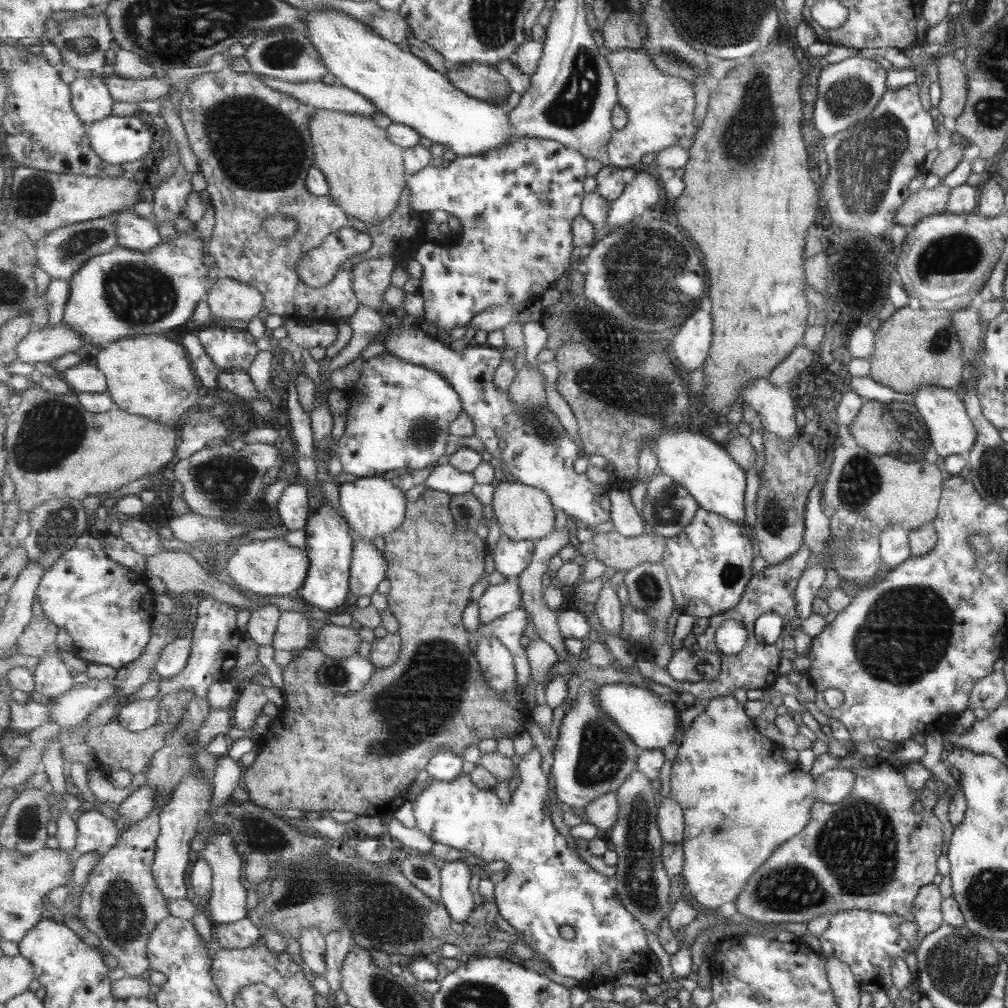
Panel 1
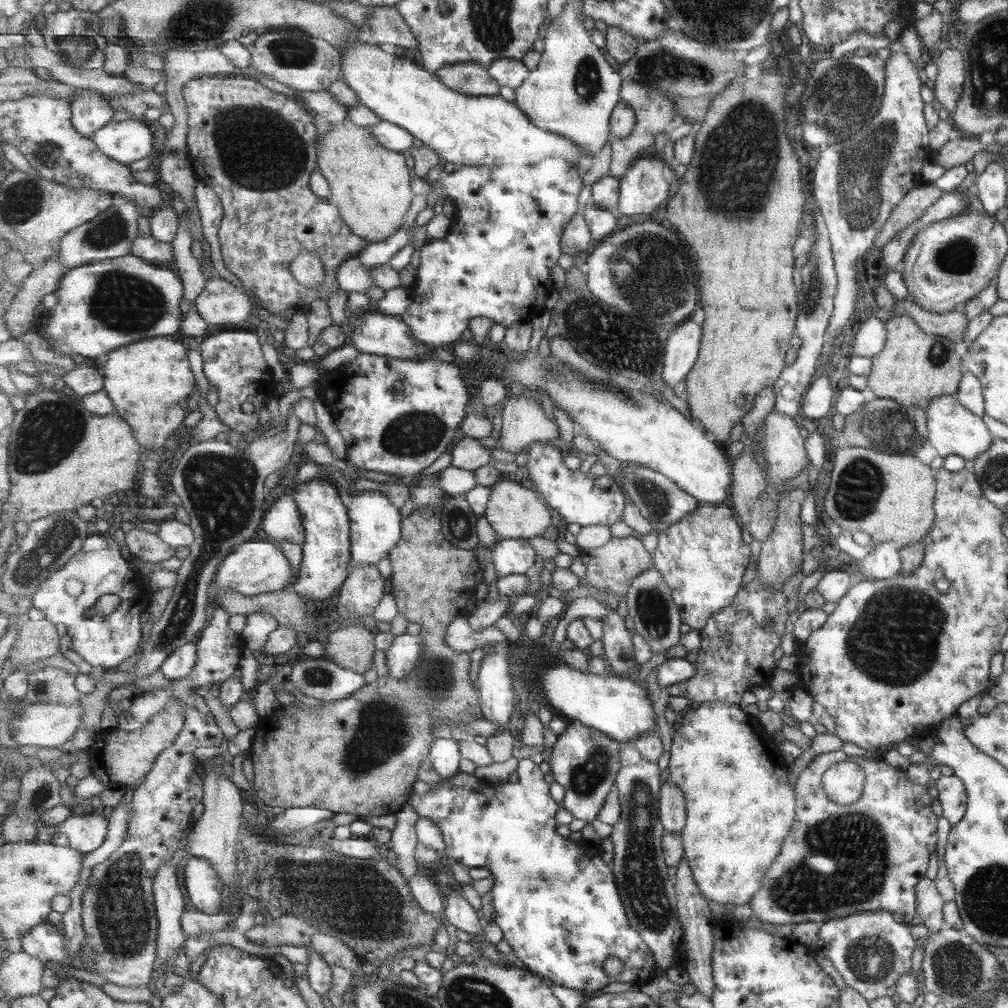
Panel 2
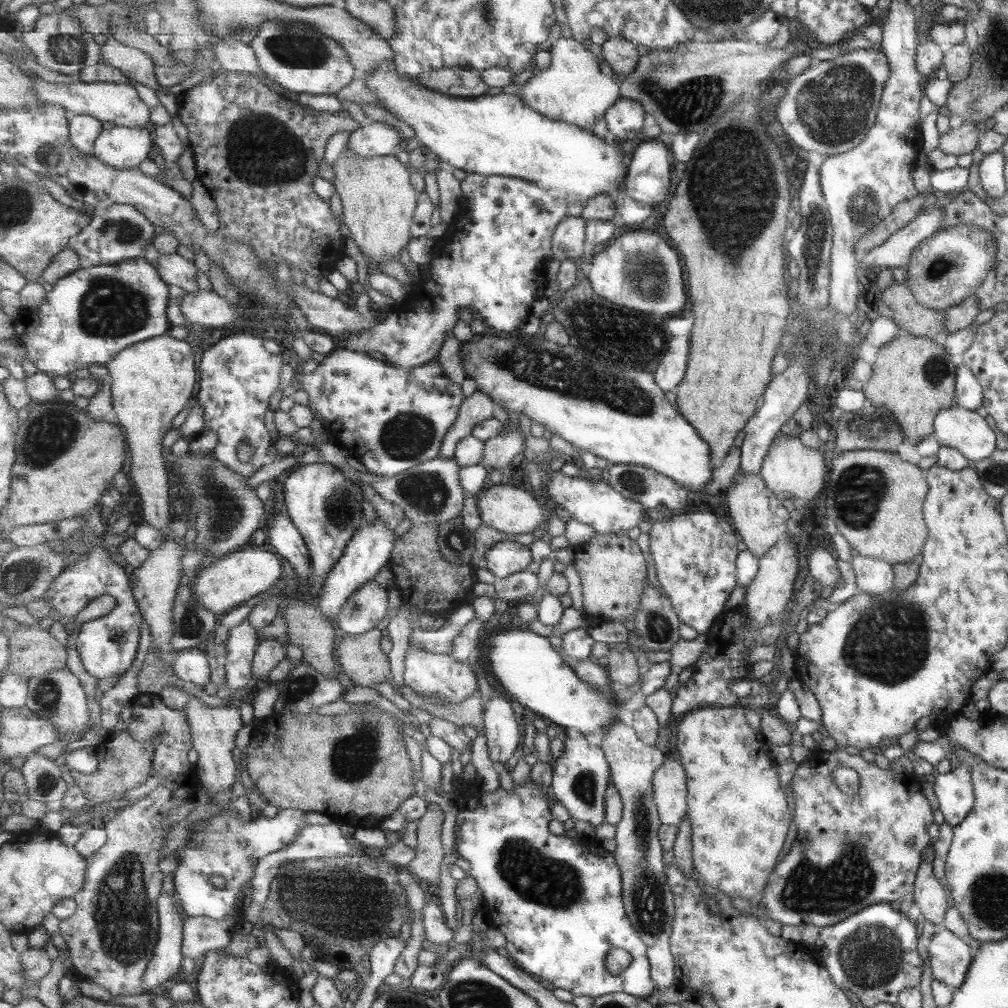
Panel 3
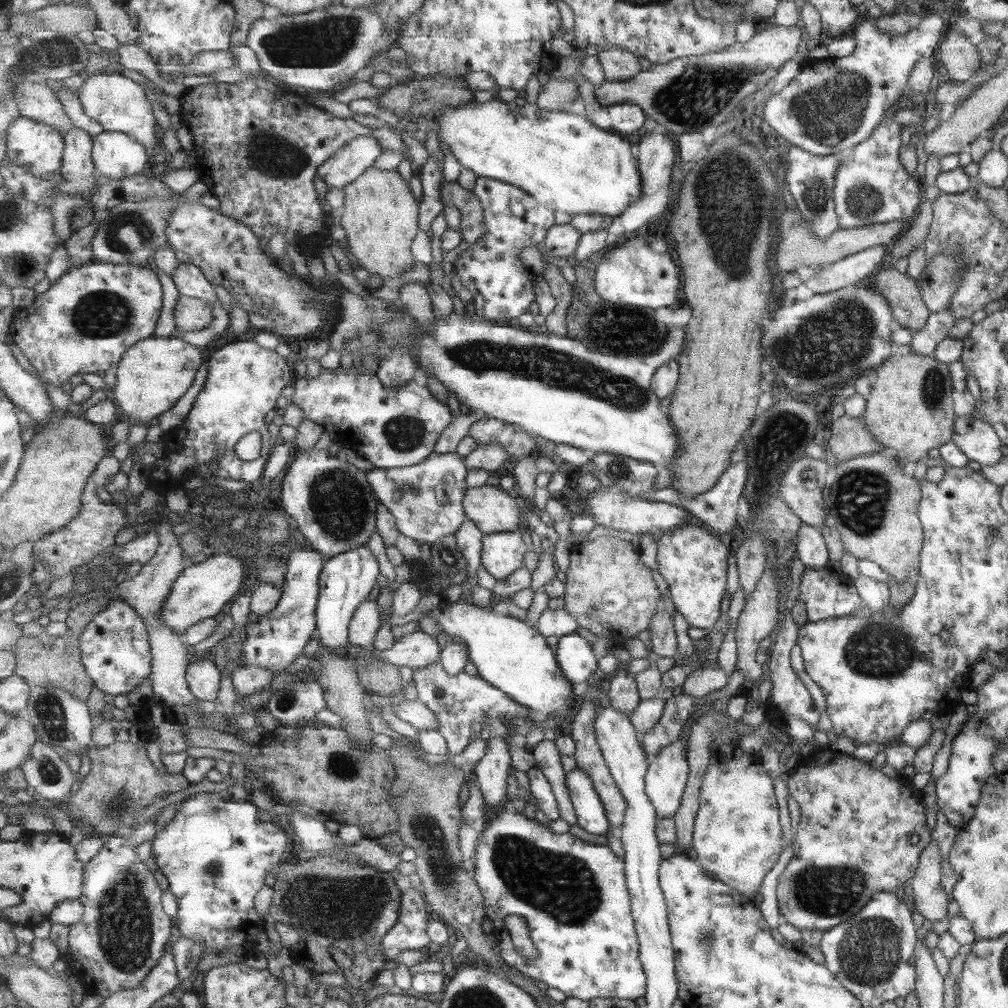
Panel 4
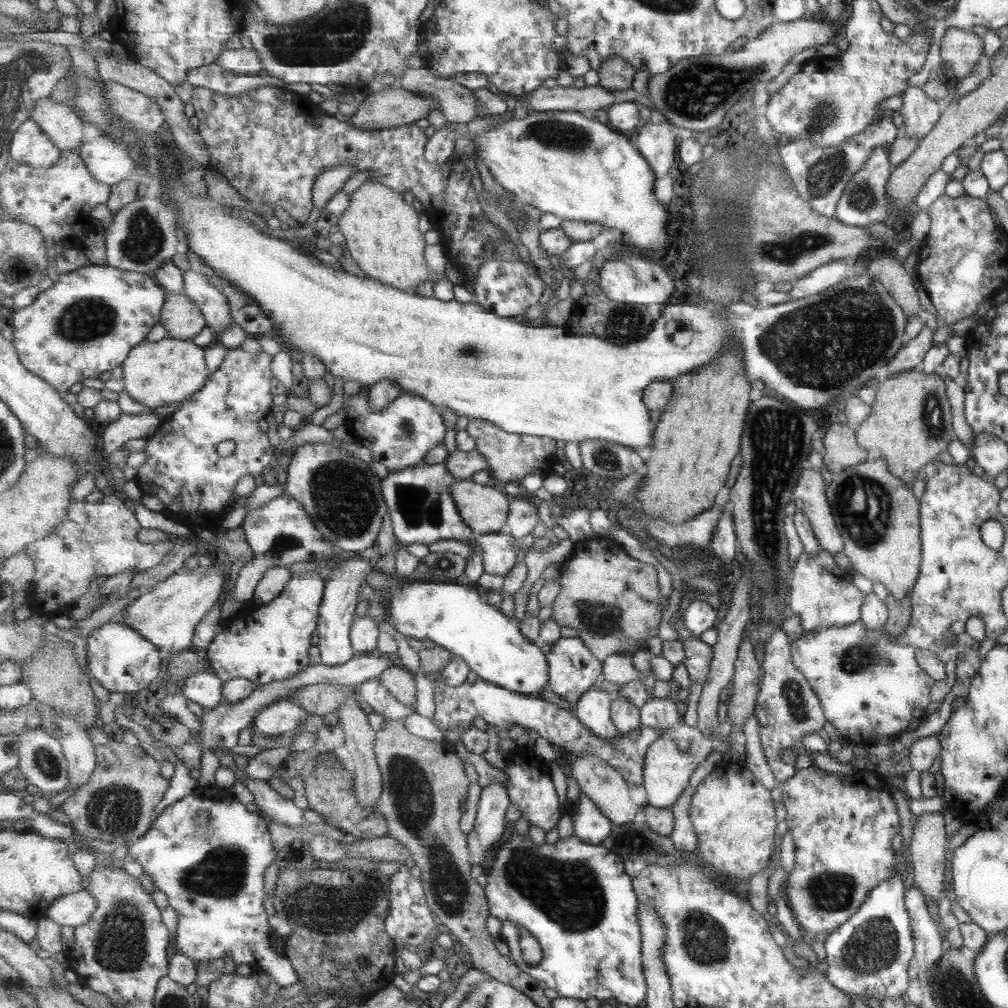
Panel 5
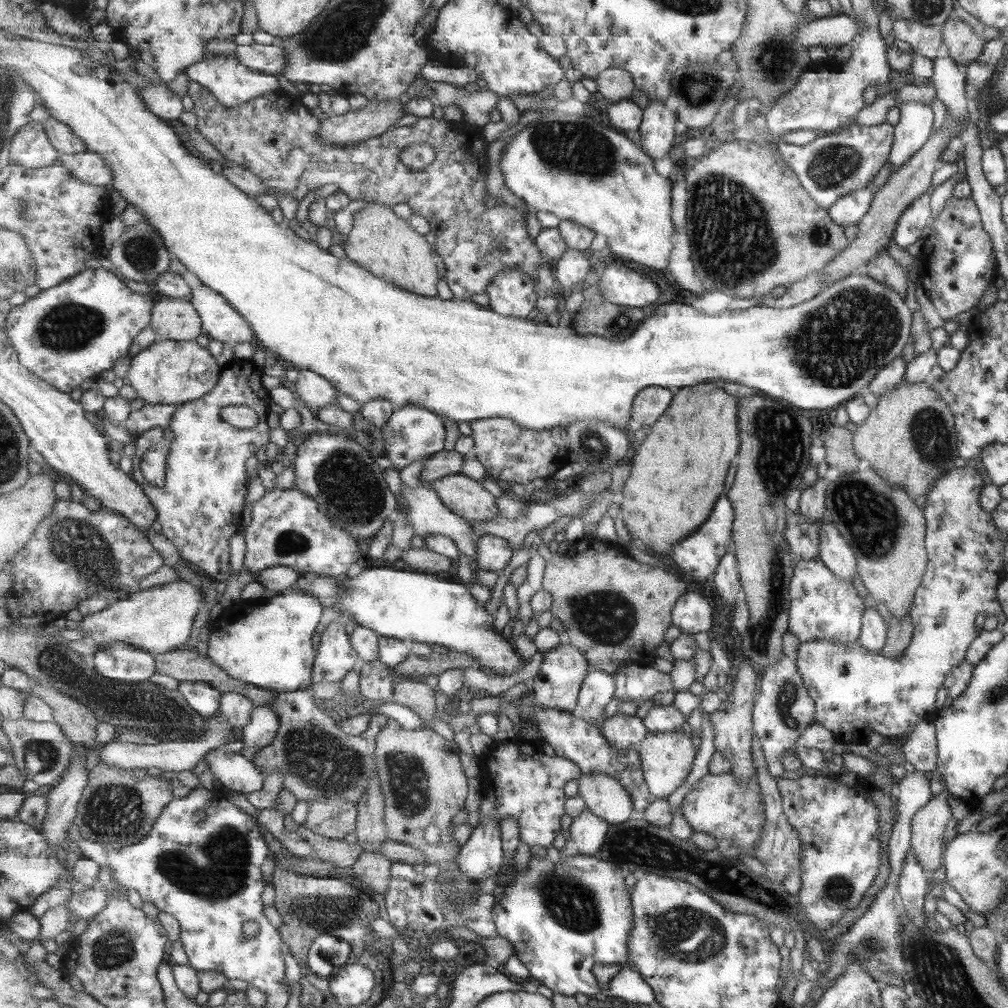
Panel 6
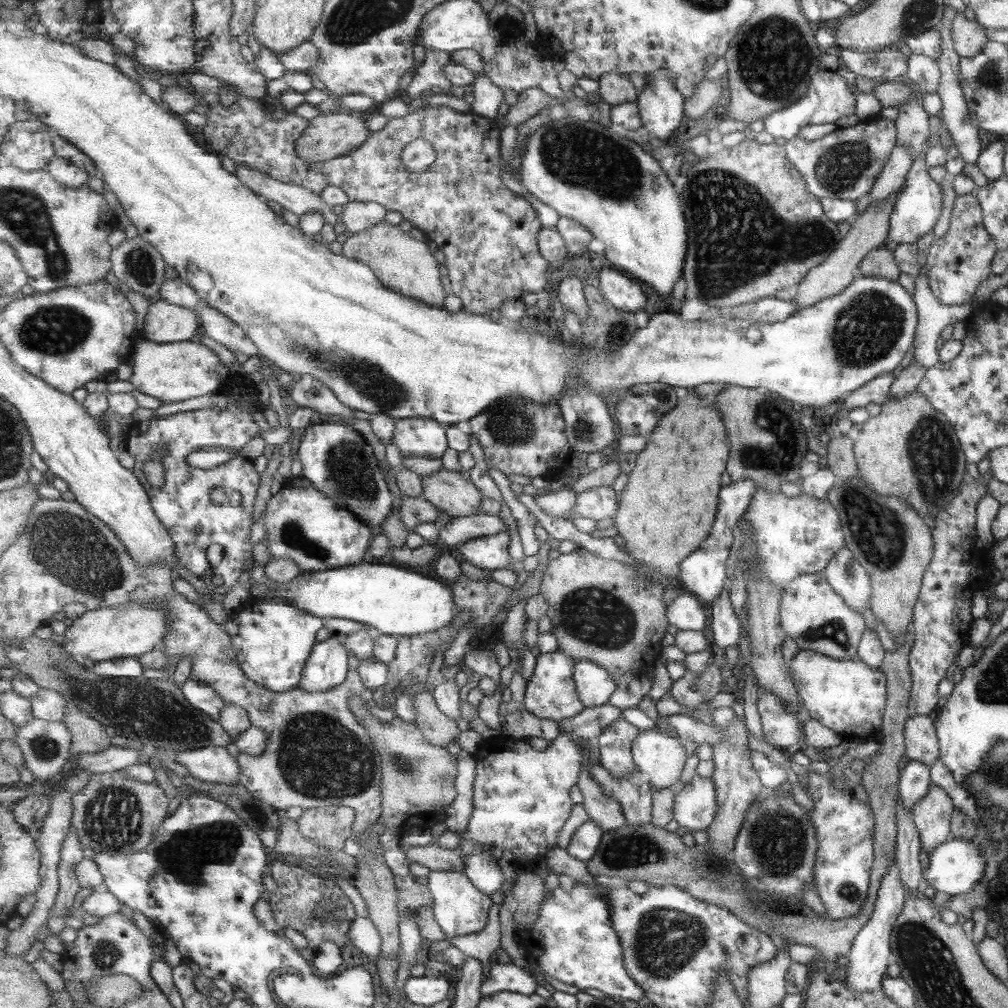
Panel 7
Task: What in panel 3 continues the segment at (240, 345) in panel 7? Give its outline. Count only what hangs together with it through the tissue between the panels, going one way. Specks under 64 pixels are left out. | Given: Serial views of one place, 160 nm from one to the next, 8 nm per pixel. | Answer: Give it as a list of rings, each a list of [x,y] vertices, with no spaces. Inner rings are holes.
[[[179,254],[161,255],[157,258],[157,270],[167,284],[179,286],[186,293],[197,292],[199,280],[198,269],[192,260]]]

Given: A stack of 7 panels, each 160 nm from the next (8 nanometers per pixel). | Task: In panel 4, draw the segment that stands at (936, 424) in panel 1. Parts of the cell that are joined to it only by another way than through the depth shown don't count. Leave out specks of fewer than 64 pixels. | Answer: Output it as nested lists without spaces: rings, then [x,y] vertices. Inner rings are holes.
[[[960,415],[955,417],[952,426],[951,443],[969,460],[977,462],[981,467],[995,466],[1001,460],[1001,444],[999,444],[997,432],[990,423],[973,418],[972,415]]]

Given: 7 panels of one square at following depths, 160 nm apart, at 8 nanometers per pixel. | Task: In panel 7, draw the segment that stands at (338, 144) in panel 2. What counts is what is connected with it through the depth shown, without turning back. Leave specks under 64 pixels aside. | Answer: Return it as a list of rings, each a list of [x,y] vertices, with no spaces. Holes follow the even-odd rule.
[[[383,221],[364,232],[348,234],[342,254],[347,258],[367,263],[382,279],[382,283],[391,290],[421,300],[429,306],[444,308],[447,295],[445,296],[445,286],[441,276],[445,270],[431,254],[432,249],[433,245],[429,241],[415,240],[409,232],[399,229],[398,225]]]

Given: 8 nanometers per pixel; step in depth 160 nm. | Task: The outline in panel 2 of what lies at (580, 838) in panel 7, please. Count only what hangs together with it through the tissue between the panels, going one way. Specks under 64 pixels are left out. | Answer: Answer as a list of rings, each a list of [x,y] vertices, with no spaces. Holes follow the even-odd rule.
[[[568,724],[565,732],[553,745],[549,760],[552,768],[550,778],[564,787],[565,795],[561,805],[575,818],[587,823],[599,818],[609,793],[616,786],[616,778],[621,768],[622,745],[605,733],[583,724],[580,728]]]

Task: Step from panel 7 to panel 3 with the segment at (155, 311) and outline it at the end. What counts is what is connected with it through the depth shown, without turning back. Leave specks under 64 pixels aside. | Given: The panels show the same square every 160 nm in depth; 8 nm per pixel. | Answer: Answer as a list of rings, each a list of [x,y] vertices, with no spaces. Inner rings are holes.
[[[198,290],[186,293],[180,308],[188,325],[197,324],[207,328],[221,328],[239,316],[240,307],[233,309],[225,298],[215,291]]]

